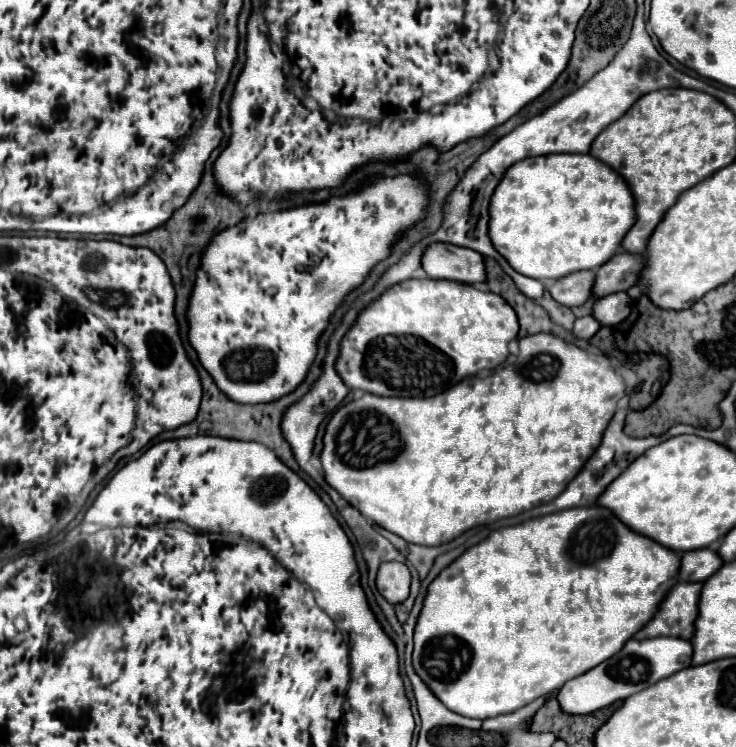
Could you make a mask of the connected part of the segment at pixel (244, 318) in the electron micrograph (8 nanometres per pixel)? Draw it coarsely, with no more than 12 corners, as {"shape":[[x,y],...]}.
{"shape":[[412,176],[258,214],[204,252],[190,344],[234,402],[306,376],[424,216]]}

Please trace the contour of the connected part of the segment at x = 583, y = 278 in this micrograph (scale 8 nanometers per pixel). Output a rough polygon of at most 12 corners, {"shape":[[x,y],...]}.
{"shape":[[594,270],[558,278],[548,292],[562,306],[588,300]]}

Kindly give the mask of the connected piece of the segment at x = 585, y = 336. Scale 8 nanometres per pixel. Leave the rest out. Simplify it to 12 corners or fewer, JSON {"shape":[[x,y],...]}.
{"shape":[[592,316],[578,318],[572,334],[590,340],[600,324]]}

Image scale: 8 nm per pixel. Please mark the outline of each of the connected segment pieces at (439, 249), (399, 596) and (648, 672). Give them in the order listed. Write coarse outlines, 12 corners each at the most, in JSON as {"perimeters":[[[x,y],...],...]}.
{"perimeters":[[[434,242],[422,268],[430,278],[484,282],[470,248]],[[400,562],[380,564],[376,588],[390,604],[404,602],[410,572]],[[682,638],[628,640],[556,700],[590,714],[690,666]]]}

